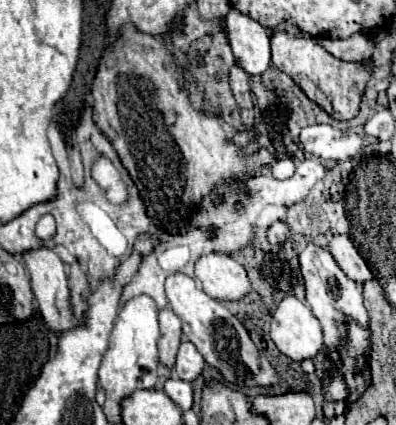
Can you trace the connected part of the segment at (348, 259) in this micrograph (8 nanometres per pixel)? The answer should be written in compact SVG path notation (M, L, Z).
M334 235L332 241L328 243L328 249L330 249L332 257L336 259L336 263L342 267L342 271L350 279L354 279L358 283L372 279L372 273L370 273L366 261L360 257L360 253L356 251L356 247L348 235Z

